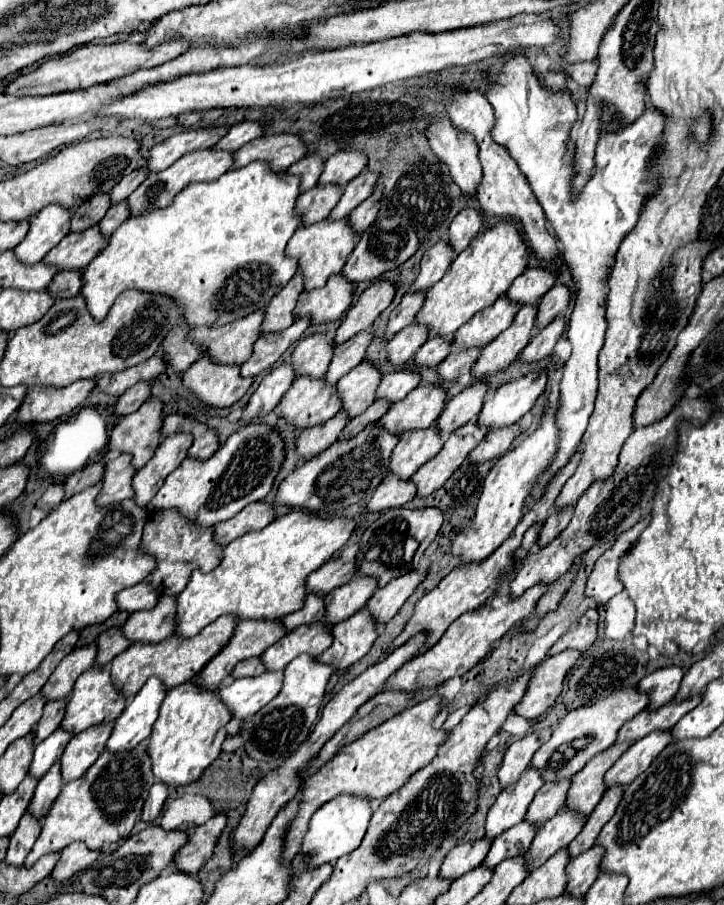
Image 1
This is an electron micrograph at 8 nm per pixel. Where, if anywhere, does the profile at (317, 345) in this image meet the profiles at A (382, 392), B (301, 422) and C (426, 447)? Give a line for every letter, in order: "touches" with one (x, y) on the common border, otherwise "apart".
A: apart
B: touches (309, 376)
C: apart

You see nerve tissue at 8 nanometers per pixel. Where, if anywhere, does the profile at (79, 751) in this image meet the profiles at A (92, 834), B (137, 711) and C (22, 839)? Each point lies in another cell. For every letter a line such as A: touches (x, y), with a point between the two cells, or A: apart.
A: touches (86, 770)
B: touches (108, 736)
C: apart

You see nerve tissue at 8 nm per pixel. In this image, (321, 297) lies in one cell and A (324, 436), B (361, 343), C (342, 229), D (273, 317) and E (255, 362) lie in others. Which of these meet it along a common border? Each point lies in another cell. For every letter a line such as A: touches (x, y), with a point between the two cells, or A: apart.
A: apart
B: apart
C: touches (324, 284)
D: touches (295, 305)
E: touches (303, 317)

